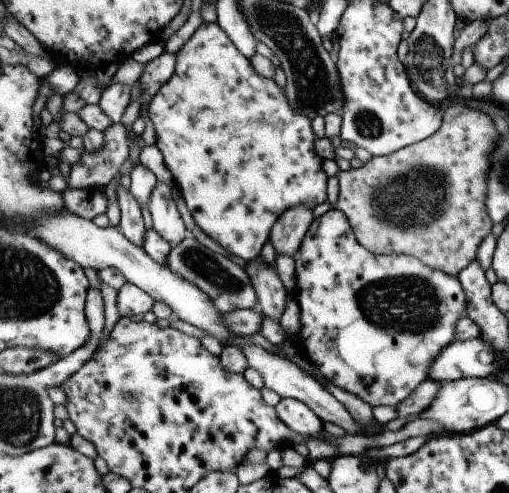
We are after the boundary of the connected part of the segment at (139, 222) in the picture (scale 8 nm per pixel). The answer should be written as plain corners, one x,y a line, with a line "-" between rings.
118,185
116,189
118,195
118,203
120,204
121,221
119,230
128,238
134,245
142,247
144,239
146,239
146,225
144,225
144,217
140,211
140,203
136,201
131,187
124,188

